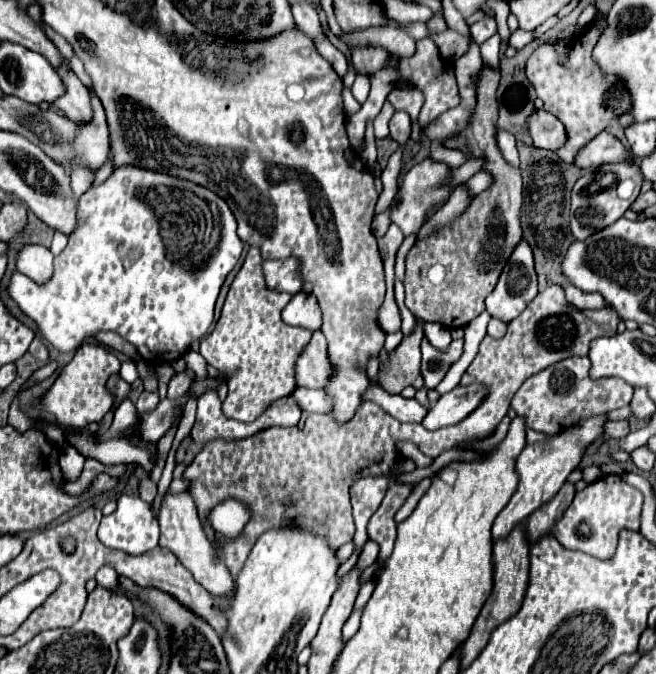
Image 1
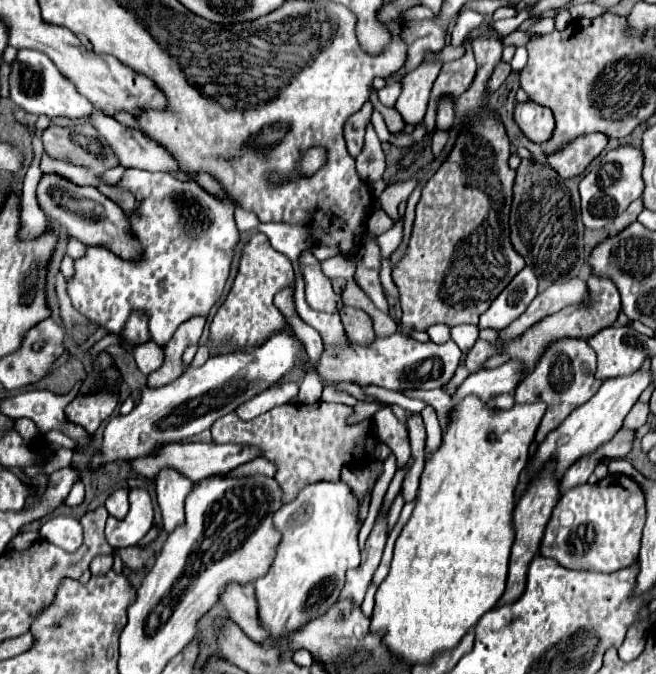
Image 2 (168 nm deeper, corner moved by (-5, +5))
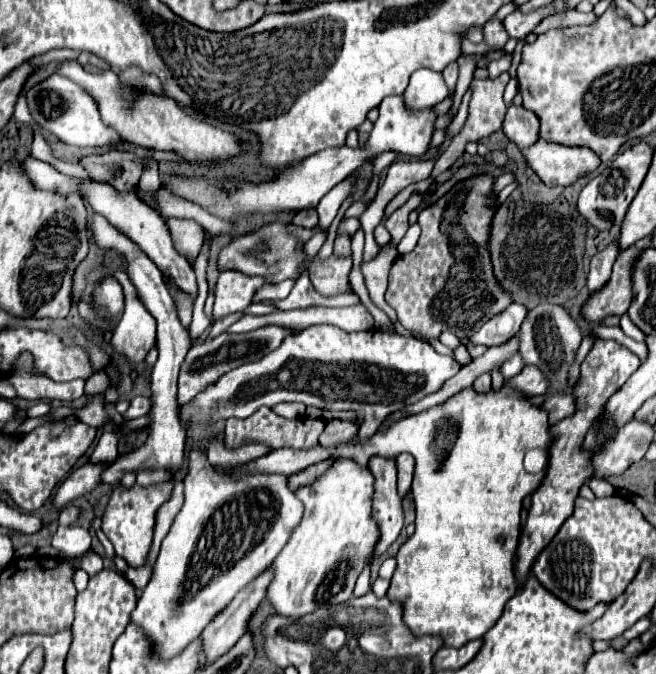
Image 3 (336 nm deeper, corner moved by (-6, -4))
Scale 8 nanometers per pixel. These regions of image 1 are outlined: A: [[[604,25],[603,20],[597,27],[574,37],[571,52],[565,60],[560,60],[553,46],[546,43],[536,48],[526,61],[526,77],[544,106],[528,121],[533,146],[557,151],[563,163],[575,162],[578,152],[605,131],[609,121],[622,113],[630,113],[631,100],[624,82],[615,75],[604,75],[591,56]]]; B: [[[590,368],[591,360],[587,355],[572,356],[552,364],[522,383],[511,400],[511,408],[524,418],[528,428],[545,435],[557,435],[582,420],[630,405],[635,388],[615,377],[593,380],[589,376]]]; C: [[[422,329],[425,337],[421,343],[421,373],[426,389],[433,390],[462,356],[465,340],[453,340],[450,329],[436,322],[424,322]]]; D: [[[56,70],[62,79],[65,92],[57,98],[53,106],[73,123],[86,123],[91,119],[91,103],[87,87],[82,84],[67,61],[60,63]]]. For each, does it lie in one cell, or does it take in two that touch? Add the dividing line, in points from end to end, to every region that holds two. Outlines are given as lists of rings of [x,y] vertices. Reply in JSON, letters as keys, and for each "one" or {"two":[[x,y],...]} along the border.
{"A":{"two":[[542,109],[553,112],[565,127],[566,140],[556,150]]},"B":"one","C":{"two":[[424,337],[441,351],[453,340]]},"D":"one"}

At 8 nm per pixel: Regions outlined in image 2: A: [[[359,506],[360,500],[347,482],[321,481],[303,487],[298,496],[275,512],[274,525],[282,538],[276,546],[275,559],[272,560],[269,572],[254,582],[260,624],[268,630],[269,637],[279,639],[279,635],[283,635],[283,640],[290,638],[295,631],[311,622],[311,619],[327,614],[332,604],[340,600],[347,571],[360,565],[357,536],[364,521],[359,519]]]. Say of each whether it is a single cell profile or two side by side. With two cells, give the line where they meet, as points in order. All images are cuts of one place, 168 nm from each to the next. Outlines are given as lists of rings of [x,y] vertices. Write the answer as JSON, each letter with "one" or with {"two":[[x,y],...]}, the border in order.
{"A":"one"}

